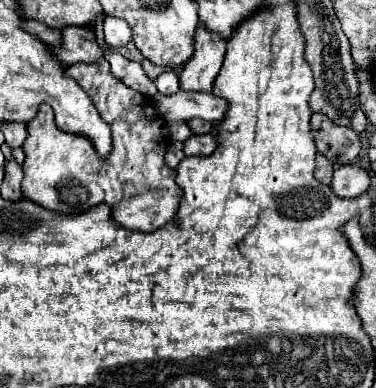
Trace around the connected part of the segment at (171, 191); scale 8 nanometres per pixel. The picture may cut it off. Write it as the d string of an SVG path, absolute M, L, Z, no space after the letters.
M103 59L97 63L69 65L67 75L79 75L79 85L87 93L91 91L91 99L95 107L99 107L101 119L111 125L113 151L107 157L99 157L85 137L59 131L53 109L41 105L35 119L27 125L29 135L23 145L23 197L45 209L69 215L105 203L111 207L111 219L131 231L151 233L173 223L183 191L175 183L175 171L165 163L165 121L149 107L151 101L113 77L109 63Z

